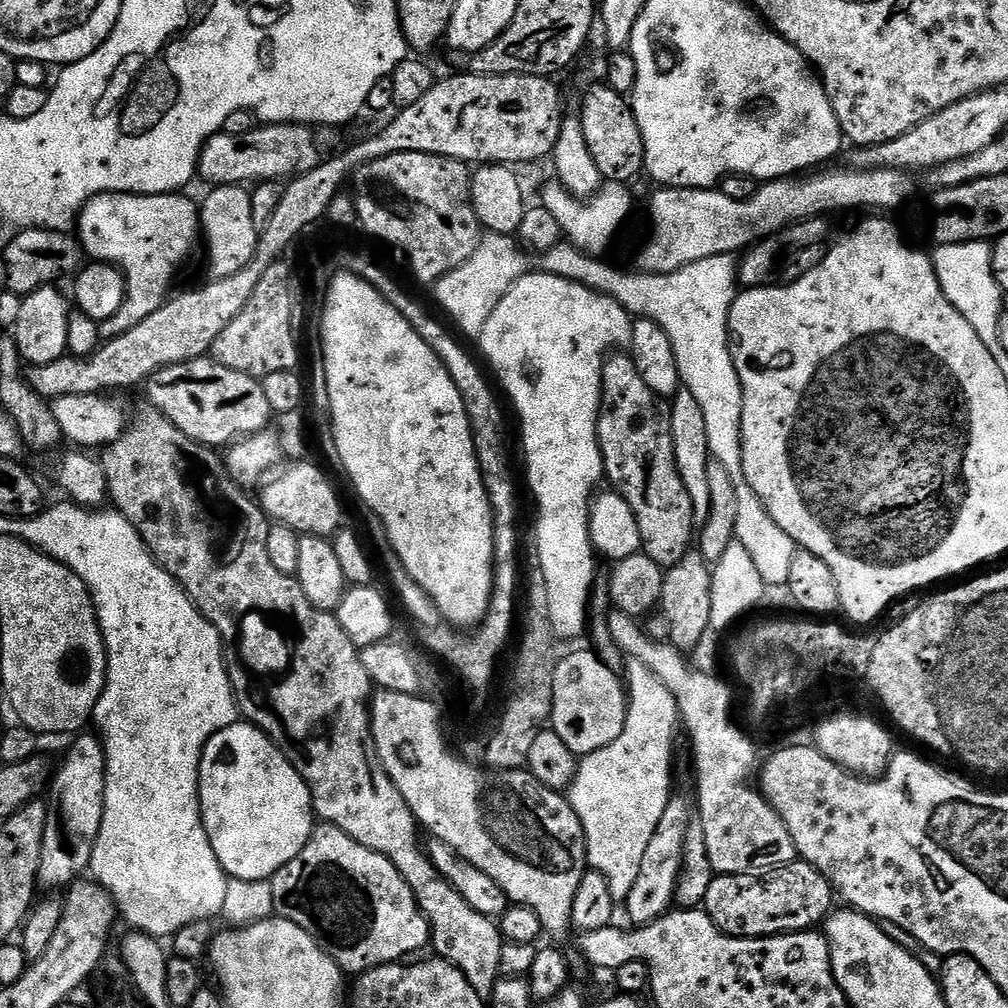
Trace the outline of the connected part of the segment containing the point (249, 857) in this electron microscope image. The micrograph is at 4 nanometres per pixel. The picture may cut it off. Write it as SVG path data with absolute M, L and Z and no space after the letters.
M237 722L206 742L200 759L200 813L214 854L234 880L271 881L312 836L312 795L298 770L261 728Z

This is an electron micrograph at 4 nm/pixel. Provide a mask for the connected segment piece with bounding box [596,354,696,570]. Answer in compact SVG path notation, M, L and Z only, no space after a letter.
M609 355L608 359L604 362L604 395L602 397L600 421L598 422L598 430L596 431L598 438L600 439L600 452L604 455L604 474L609 481L612 479L611 487L619 492L621 496L626 498L630 510L634 510L634 518L638 518L638 534L640 535L640 547L643 555L650 557L659 568L667 570L673 568L678 562L682 562L684 553L693 547L694 528L692 532L692 524L694 525L696 515L692 509L690 494L686 490L686 486L678 474L678 466L676 465L676 459L674 458L674 438L672 437L672 431L670 430L670 418L665 409L660 409L659 403L661 404L661 401L658 399L654 390L650 390L649 386L646 386L645 379L642 378L642 374L638 374L638 370L635 369L635 364L630 355Z

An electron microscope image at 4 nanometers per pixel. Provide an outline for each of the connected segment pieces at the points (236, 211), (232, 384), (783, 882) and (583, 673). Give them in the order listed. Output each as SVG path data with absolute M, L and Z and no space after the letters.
M221 184L213 187L199 205L200 231L203 243L208 243L208 264L213 277L237 274L253 258L258 237L254 226L252 194L247 187L239 184Z
M211 358L182 361L154 373L147 381L151 407L165 416L182 434L220 450L233 442L265 431L274 420L270 402L262 394L260 380L238 374Z
M793 862L771 869L759 878L752 874L747 876L713 875L710 890L706 890L706 898L702 908L713 922L719 926L720 931L728 936L742 936L745 938L781 936L791 932L806 932L823 925L834 908L832 896L834 897L832 884L822 873L817 872L810 864Z
M576 650L557 661L550 726L578 758L608 748L624 733L628 707L623 679L595 651Z

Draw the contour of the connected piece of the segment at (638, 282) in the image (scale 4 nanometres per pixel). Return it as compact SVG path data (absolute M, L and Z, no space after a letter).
M560 242L556 247L545 251L539 258L538 264L541 271L550 272L557 276L566 276L568 279L585 284L590 290L600 292L603 296L609 296L617 300L633 318L643 318L656 323L665 331L673 346L677 358L677 372L680 375L679 383L690 394L694 394L695 401L702 408L702 419L706 422L706 442L708 443L708 455L713 460L722 462L726 470L732 475L732 481L737 486L736 497L738 498L738 522L736 523L735 543L746 546L746 550L753 560L758 574L762 574L765 585L787 585L790 578L790 565L794 562L794 554L798 546L778 522L770 518L770 514L764 509L763 502L754 494L754 490L744 483L744 471L742 470L742 442L740 441L740 423L742 422L742 382L738 378L738 370L732 361L730 337L728 335L728 315L732 304L738 295L737 261L732 256L715 256L714 258L702 258L702 262L694 262L690 266L680 268L670 274L655 276L652 272L631 270L632 272L619 272L612 264L607 264L607 259L589 256L586 252L572 244Z

